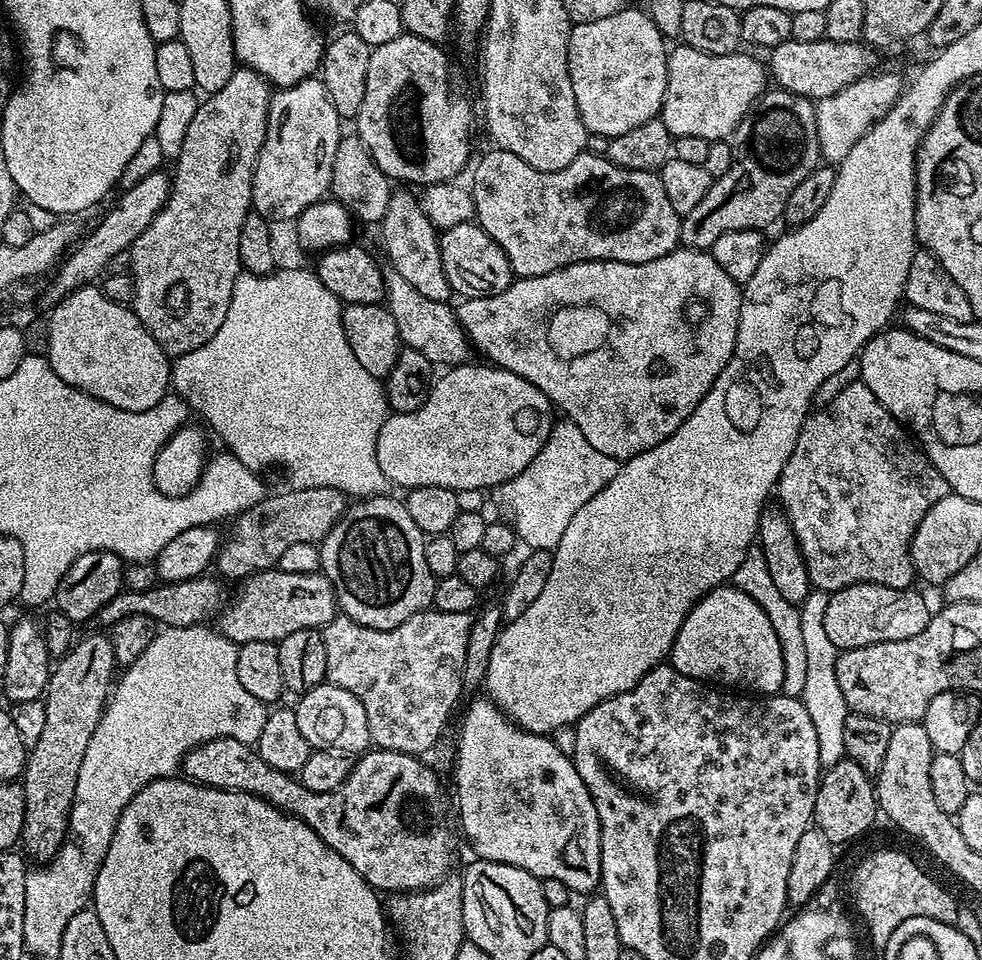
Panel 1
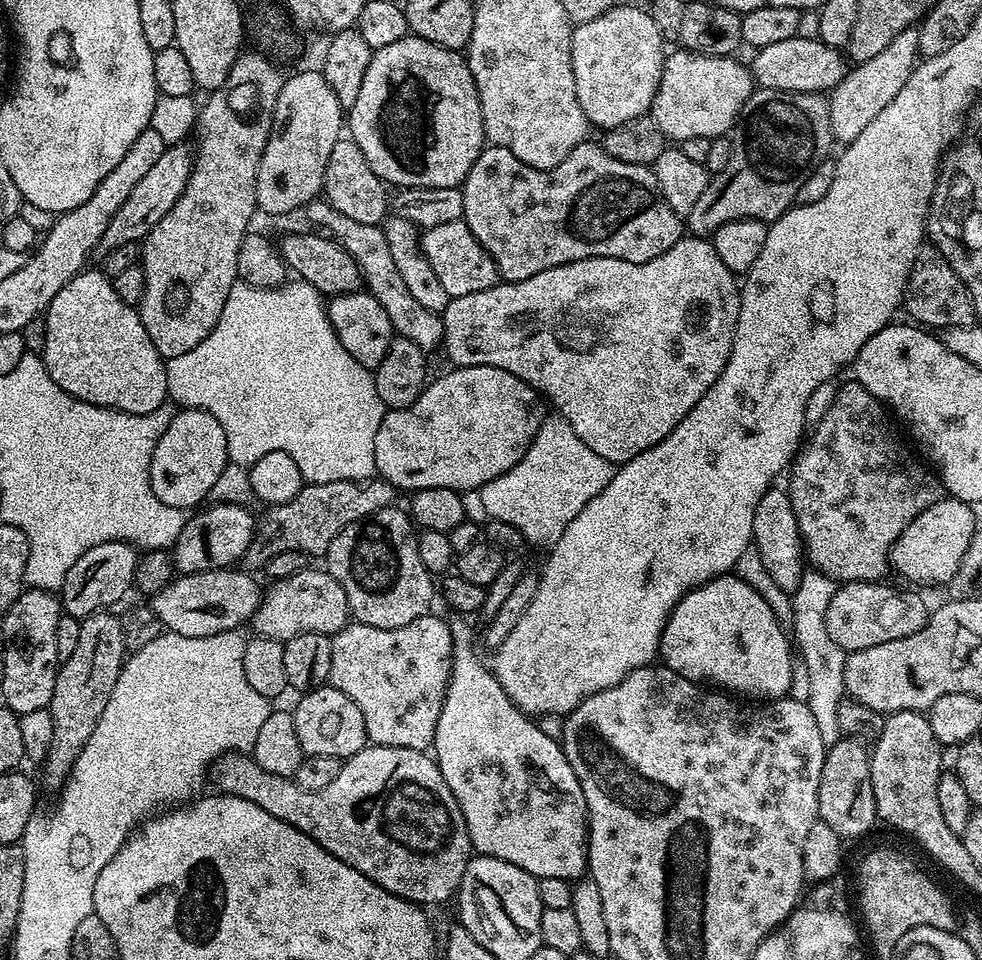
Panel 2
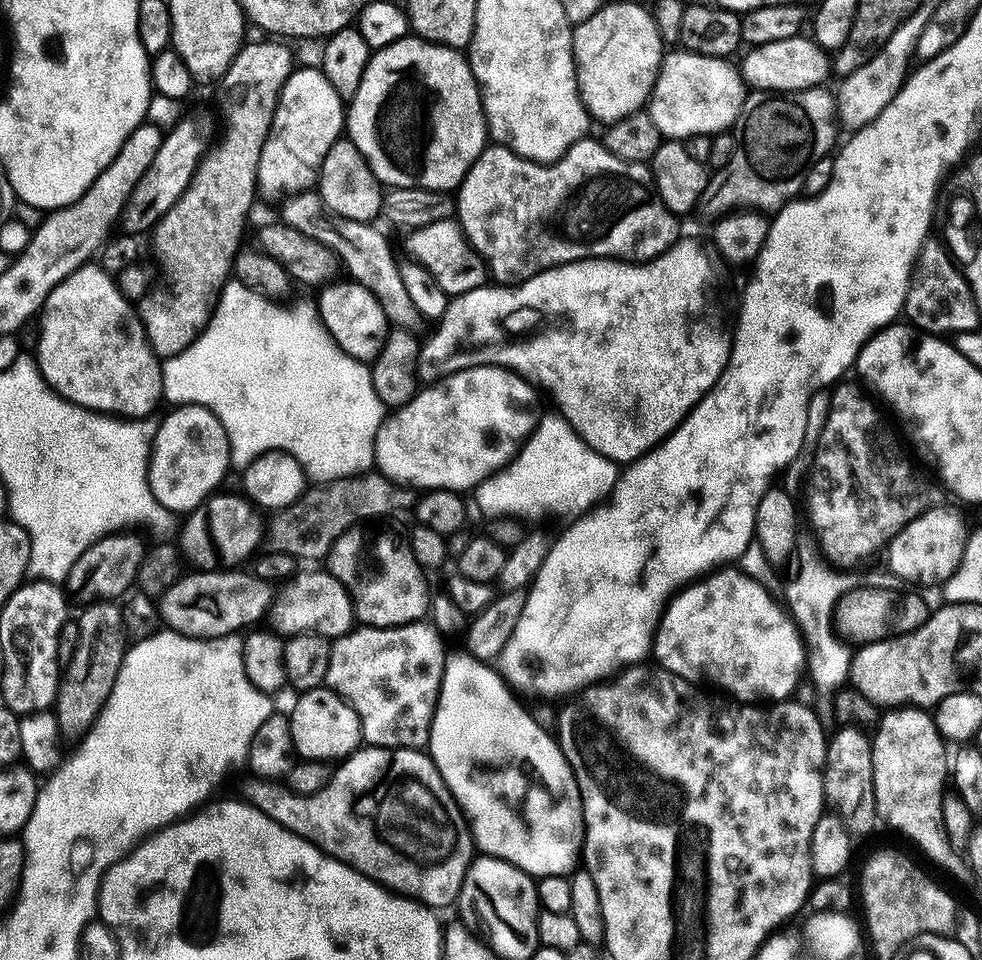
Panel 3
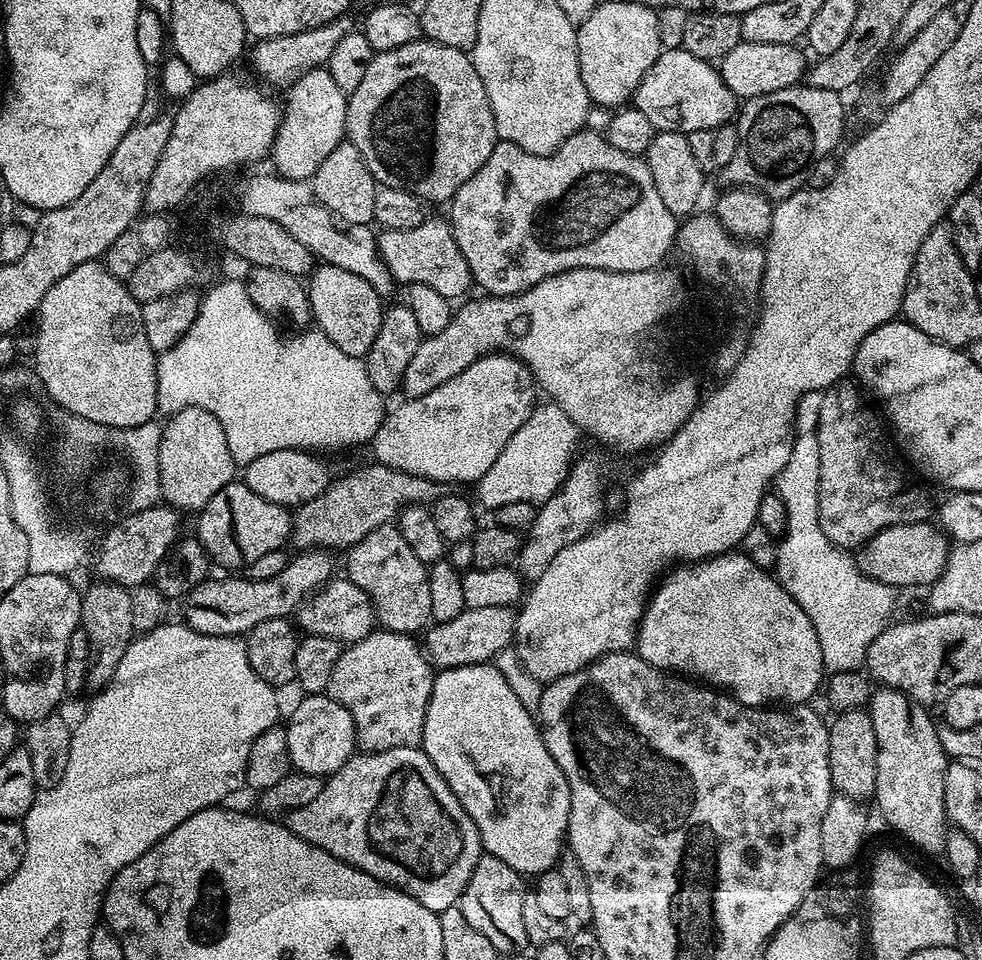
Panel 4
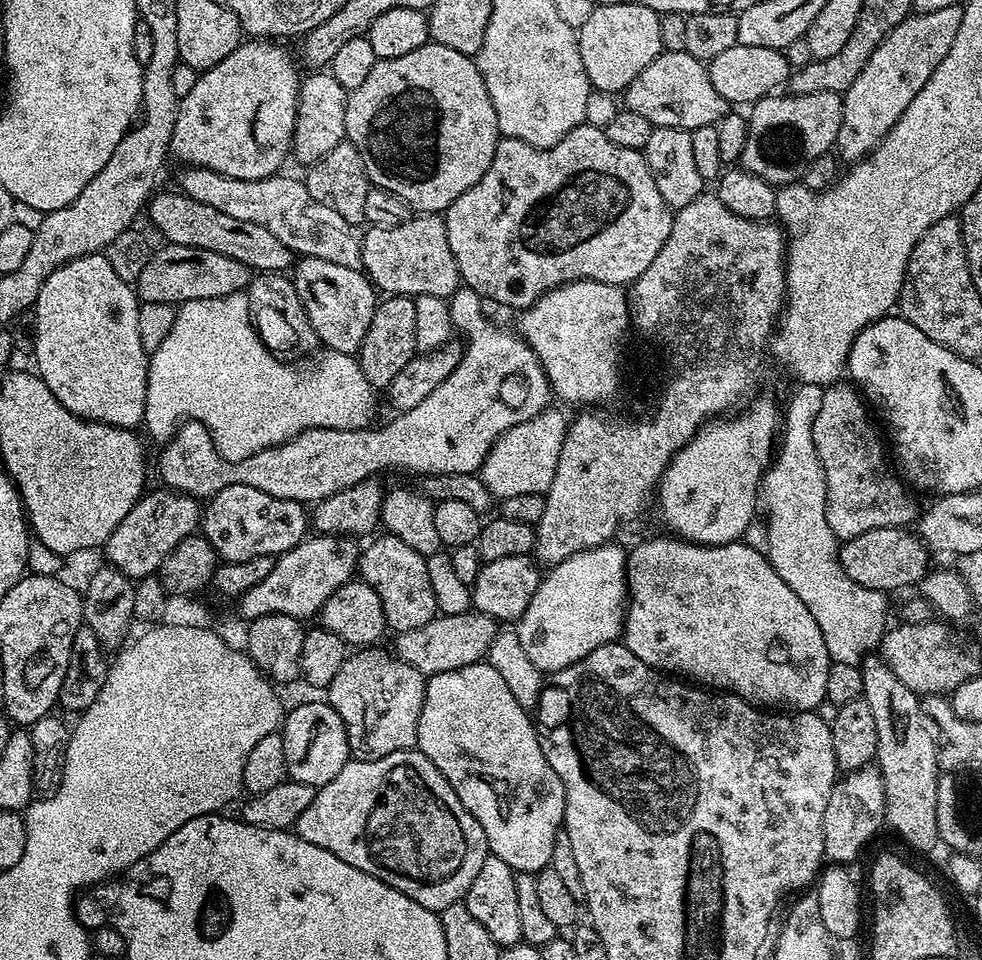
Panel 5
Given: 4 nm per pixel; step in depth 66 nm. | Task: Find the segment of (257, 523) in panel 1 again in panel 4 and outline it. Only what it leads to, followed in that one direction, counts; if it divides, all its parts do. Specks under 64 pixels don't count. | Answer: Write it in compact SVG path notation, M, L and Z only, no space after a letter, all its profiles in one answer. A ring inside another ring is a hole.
M377 462L370 464L369 468L346 473L341 480L333 479L324 492L295 509L290 540L293 545L297 544L297 549L347 550L370 534L370 530L393 523L401 508L412 504L431 506L438 502L438 498L453 495L451 484L422 478L418 474L406 474Z

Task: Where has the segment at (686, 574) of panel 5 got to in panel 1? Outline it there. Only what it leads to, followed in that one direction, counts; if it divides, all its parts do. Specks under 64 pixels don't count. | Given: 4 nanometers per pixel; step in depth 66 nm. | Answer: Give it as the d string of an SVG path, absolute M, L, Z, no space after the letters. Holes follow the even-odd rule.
M733 586L713 588L692 607L674 638L670 653L671 666L678 674L716 686L735 686L752 694L781 691L783 662L778 636L762 606Z

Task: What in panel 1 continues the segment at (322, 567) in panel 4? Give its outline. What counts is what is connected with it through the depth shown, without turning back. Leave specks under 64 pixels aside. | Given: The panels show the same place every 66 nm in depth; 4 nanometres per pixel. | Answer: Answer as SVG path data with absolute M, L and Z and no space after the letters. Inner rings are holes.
M205 574L196 577L195 580L183 580L177 584L160 582L156 587L141 592L121 590L117 596L110 598L110 602L106 602L106 606L102 606L98 620L105 626L111 626L130 614L146 614L150 618L154 618L157 625L169 628L204 626L219 617L220 613L224 611L224 605L230 599L229 593L224 593L223 586L225 587L215 575Z

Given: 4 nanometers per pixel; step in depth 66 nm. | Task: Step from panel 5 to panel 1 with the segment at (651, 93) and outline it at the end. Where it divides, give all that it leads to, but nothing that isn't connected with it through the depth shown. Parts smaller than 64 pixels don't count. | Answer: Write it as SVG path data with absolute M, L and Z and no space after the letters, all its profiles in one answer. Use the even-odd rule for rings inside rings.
M681 43L668 54L668 77L664 105L659 119L673 138L694 134L709 142L731 137L745 114L752 111L757 100L764 95L770 76L765 65L760 64L744 50L715 56L702 50L694 50Z

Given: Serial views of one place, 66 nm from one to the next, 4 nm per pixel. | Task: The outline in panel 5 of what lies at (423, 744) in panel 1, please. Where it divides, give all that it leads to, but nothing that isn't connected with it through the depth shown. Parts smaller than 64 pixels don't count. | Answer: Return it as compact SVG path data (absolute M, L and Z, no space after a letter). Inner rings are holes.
M369 646L353 651L353 656L352 653L345 655L338 674L334 674L334 682L330 682L326 690L326 703L338 710L338 718L342 718L346 726L348 750L354 760L377 760L386 758L386 754L407 752L416 748L426 678L399 656L391 651L383 652L382 649L380 646Z

